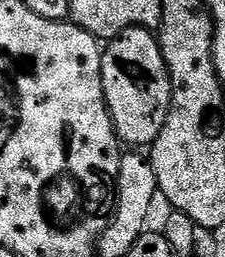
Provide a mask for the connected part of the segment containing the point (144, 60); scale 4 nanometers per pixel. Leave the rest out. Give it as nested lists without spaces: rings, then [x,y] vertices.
[[[128,28],[107,41],[102,52],[102,86],[117,137],[125,145],[132,144],[128,146],[151,146],[162,134],[172,105],[172,79],[153,29]]]

